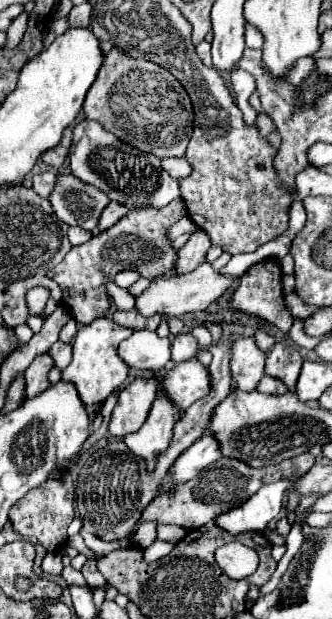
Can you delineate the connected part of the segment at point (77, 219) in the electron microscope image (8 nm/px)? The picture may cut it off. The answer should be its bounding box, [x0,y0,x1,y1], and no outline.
[49,175,109,231]

